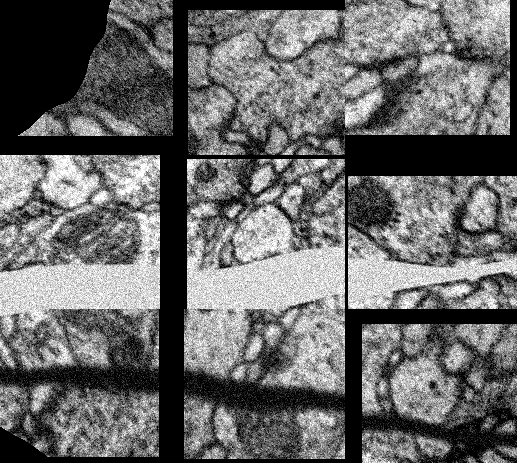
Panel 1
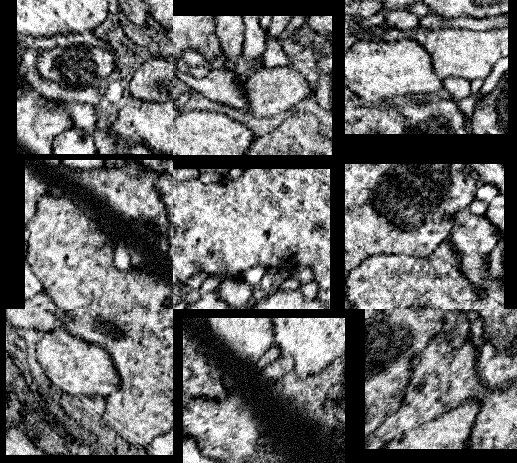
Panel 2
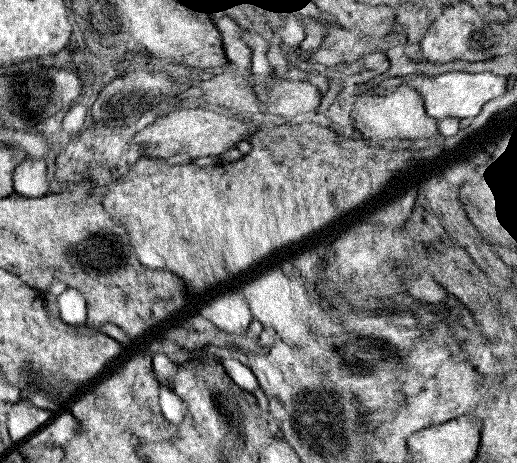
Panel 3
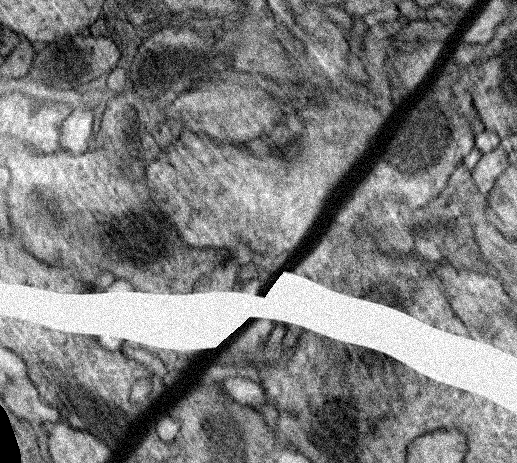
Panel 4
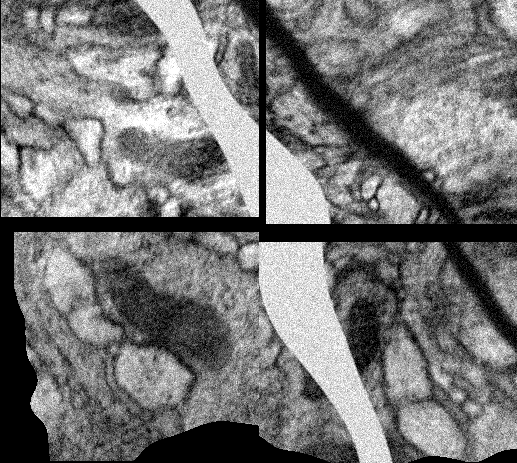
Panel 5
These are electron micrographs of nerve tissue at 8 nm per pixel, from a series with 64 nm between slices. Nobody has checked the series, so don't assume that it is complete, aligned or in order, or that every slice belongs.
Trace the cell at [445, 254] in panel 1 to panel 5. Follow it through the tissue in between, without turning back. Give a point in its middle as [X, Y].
[154, 139]

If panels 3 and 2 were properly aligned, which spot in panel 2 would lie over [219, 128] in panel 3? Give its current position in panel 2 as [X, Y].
[221, 140]

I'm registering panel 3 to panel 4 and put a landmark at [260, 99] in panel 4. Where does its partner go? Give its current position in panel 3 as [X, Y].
[220, 130]

